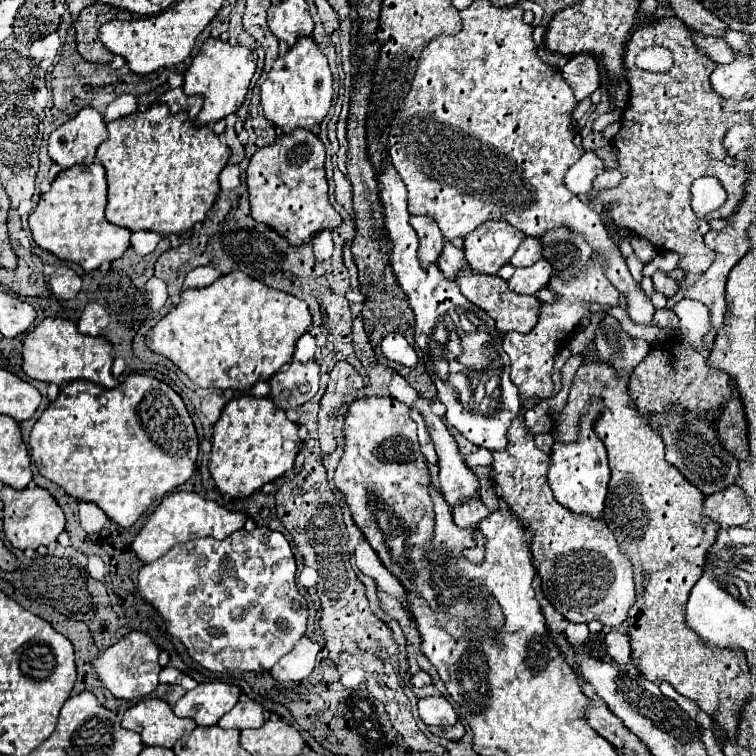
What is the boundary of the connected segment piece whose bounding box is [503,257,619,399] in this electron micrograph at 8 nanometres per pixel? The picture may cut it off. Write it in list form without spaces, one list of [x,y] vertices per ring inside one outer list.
[[[595,257],[591,261],[593,263],[579,277],[571,279],[571,283],[559,281],[559,277],[551,277],[547,287],[561,297],[555,303],[543,303],[539,323],[531,333],[521,335],[521,333],[511,331],[505,335],[503,349],[505,349],[505,353],[509,353],[511,381],[515,381],[515,385],[519,387],[521,399],[551,397],[551,391],[553,391],[553,381],[551,381],[553,361],[551,359],[555,355],[555,349],[559,349],[559,345],[567,343],[567,339],[575,331],[579,319],[583,319],[589,313],[585,303],[601,303],[603,307],[617,305],[619,291],[607,281],[603,269],[599,269],[599,261],[595,261]]]

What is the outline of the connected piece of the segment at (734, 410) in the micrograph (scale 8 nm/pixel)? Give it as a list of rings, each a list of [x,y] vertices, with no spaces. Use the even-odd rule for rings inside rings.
[[[735,391],[731,401],[725,405],[719,421],[717,421],[717,433],[719,441],[737,455],[739,461],[745,461],[749,457],[749,429],[747,429],[747,417],[743,403],[739,399],[739,393]]]

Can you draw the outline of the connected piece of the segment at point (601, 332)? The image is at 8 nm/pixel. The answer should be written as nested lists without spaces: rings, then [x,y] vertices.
[[[605,315],[605,319],[599,321],[595,331],[595,345],[599,361],[609,363],[617,371],[617,375],[627,383],[631,379],[633,369],[649,353],[649,343],[625,333],[619,321],[611,315]]]

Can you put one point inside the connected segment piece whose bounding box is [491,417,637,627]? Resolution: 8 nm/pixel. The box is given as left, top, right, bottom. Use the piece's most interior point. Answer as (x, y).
(584, 575)

